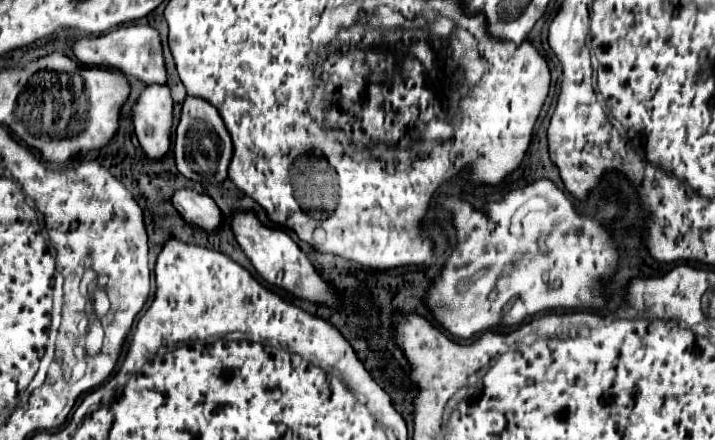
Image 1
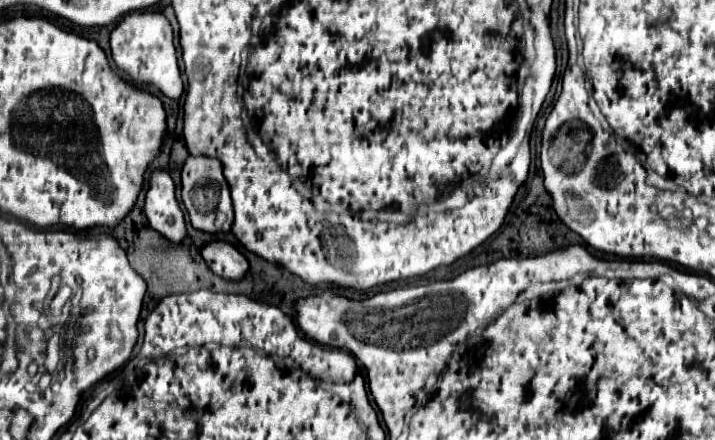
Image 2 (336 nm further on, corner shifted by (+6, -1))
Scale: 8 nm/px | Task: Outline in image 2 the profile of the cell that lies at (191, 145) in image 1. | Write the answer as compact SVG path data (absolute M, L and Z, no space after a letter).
M188 154L182 166L182 202L190 214L190 222L194 228L206 230L210 234L220 232L220 230L222 232L230 230L230 224L234 218L230 188L222 174L222 164L216 158Z

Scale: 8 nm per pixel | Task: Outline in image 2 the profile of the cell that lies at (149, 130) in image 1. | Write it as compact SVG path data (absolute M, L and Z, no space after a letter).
M166 168L152 170L144 210L154 230L158 230L172 242L182 242L182 238L186 236L184 214L178 206L176 188Z

